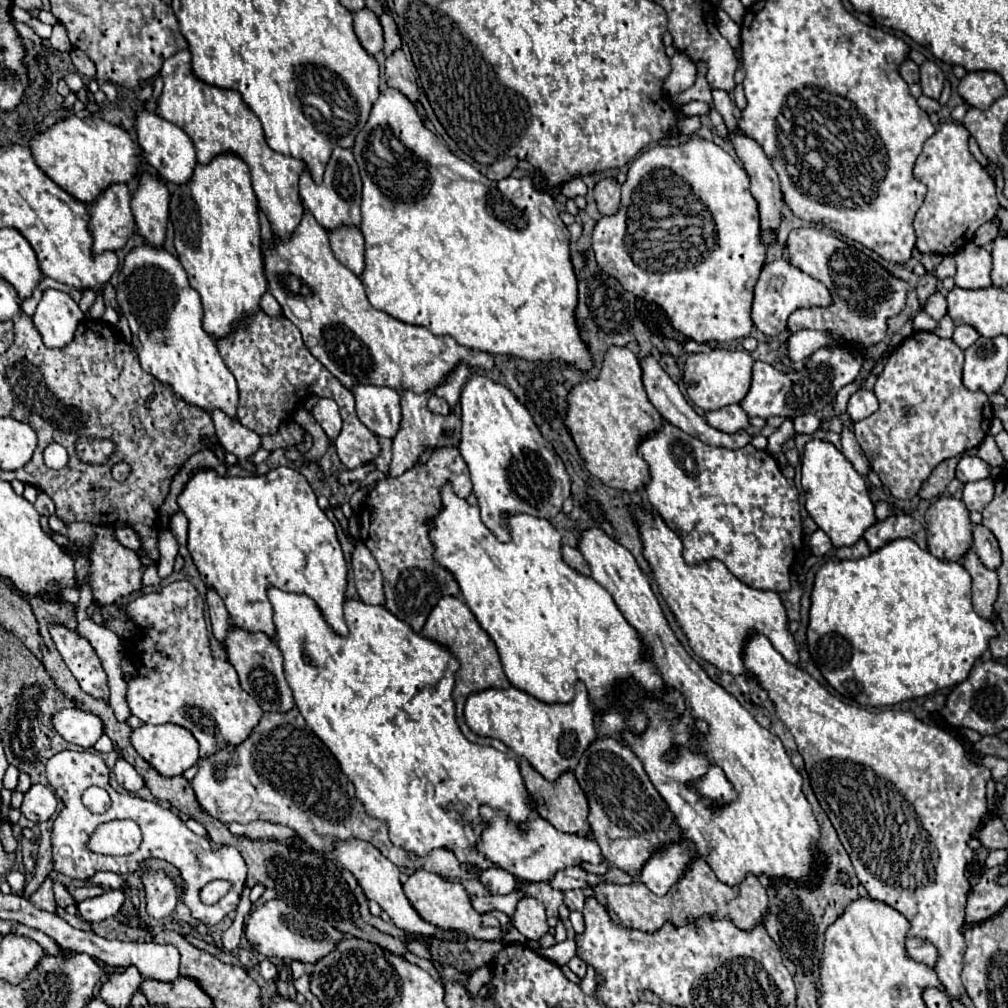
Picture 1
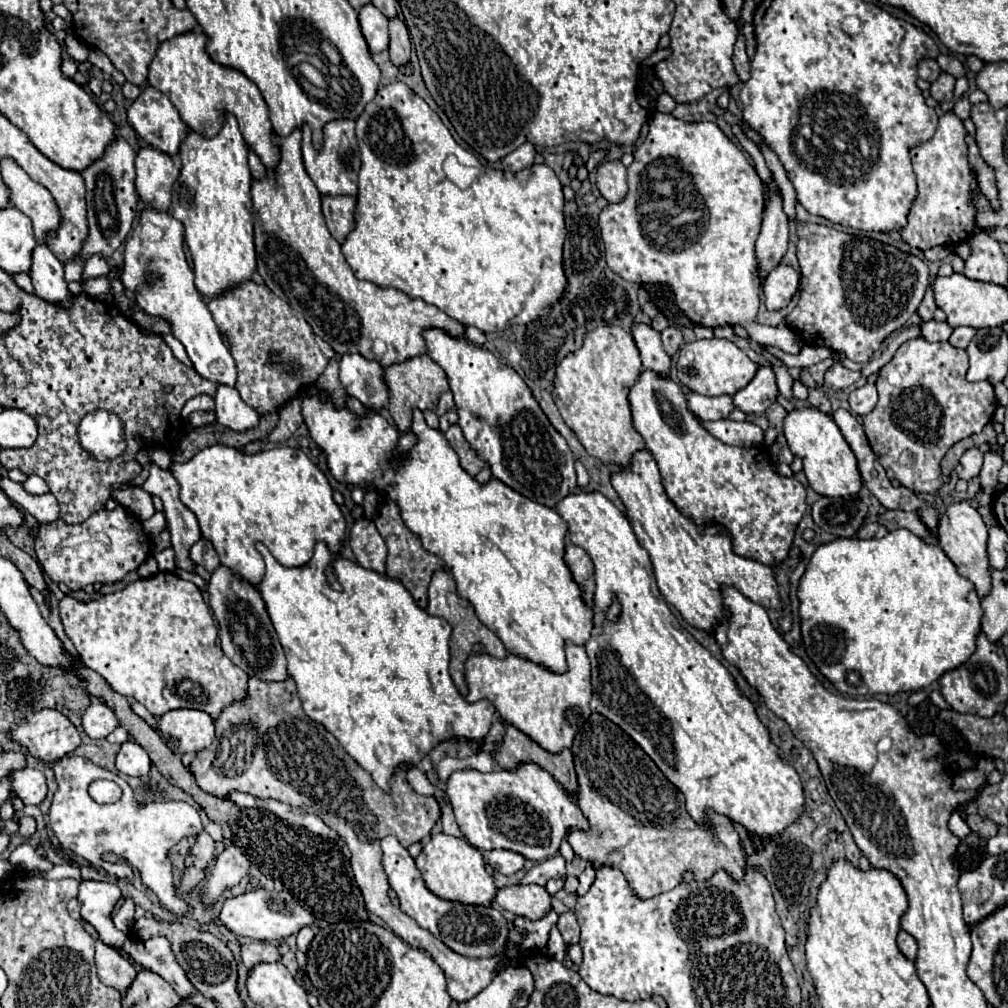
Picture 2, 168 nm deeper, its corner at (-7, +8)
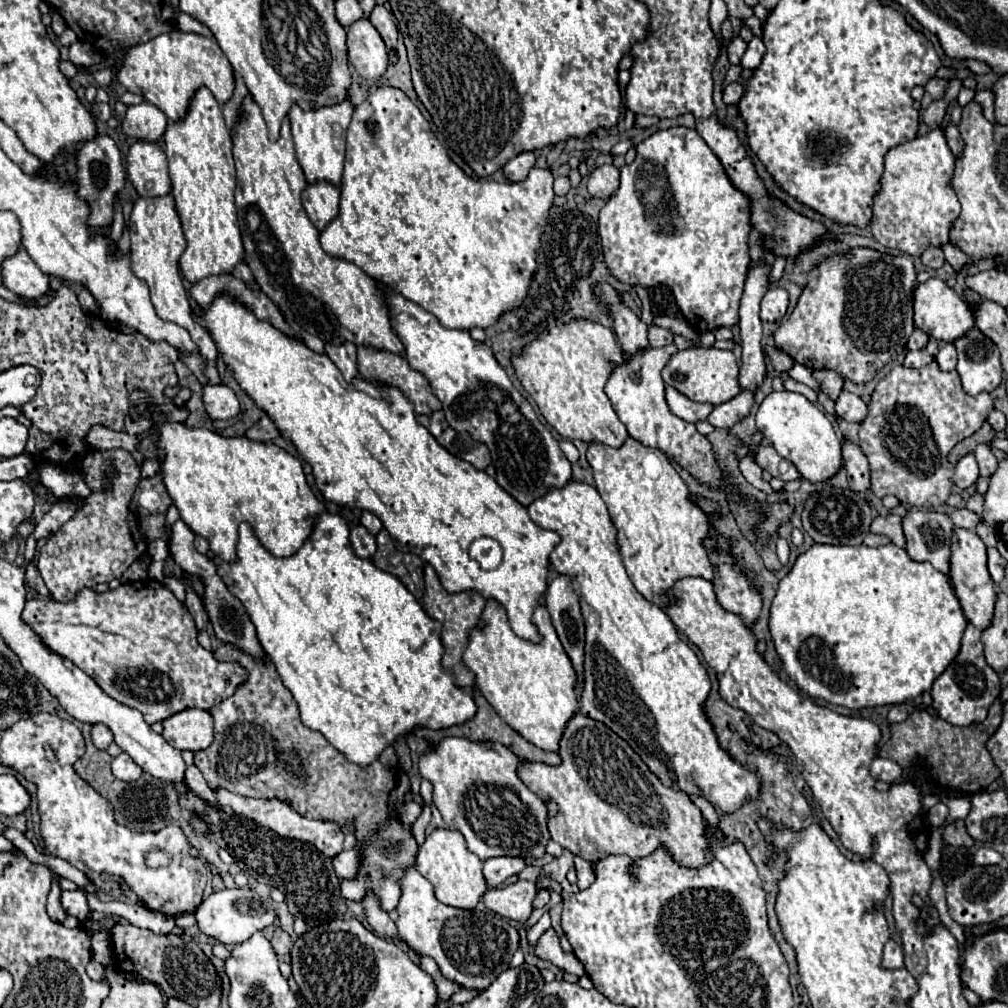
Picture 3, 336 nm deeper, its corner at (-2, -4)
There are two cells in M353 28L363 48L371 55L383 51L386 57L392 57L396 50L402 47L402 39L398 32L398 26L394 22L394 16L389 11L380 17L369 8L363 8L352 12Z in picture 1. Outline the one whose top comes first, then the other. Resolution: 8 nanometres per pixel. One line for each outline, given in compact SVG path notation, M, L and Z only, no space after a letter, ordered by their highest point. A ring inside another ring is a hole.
M365 7L357 12L352 12L352 16L355 34L363 48L371 55L382 51L384 47L383 27L375 12Z
M386 11L379 17L381 26L384 33L384 47L383 53L386 57L392 57L392 54L396 53L396 50L400 50L402 47L402 39L398 32L398 26L394 22L394 16L389 11Z

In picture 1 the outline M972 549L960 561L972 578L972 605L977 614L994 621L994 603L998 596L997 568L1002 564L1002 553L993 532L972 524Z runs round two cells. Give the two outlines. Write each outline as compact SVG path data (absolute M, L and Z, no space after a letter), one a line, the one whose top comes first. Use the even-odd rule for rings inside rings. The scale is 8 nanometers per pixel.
M972 524L972 536L972 550L987 568L997 571L1002 564L1002 553L993 532L982 524Z
M969 549L960 561L972 578L972 605L977 614L994 621L994 603L998 596L997 571L990 570L981 562L977 553Z

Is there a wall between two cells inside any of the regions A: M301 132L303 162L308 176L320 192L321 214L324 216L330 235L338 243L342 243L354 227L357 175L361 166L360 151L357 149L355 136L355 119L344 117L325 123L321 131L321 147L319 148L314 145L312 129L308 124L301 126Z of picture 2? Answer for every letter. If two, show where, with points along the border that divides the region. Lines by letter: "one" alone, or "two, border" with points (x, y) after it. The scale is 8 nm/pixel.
A: two, border (321, 195), (351, 194), (354, 197)

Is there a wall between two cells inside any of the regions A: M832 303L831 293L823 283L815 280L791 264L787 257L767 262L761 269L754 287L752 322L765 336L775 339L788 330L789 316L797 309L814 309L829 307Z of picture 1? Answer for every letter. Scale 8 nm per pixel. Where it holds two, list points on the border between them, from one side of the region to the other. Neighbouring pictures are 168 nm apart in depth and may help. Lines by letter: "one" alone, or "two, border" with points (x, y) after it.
A: one

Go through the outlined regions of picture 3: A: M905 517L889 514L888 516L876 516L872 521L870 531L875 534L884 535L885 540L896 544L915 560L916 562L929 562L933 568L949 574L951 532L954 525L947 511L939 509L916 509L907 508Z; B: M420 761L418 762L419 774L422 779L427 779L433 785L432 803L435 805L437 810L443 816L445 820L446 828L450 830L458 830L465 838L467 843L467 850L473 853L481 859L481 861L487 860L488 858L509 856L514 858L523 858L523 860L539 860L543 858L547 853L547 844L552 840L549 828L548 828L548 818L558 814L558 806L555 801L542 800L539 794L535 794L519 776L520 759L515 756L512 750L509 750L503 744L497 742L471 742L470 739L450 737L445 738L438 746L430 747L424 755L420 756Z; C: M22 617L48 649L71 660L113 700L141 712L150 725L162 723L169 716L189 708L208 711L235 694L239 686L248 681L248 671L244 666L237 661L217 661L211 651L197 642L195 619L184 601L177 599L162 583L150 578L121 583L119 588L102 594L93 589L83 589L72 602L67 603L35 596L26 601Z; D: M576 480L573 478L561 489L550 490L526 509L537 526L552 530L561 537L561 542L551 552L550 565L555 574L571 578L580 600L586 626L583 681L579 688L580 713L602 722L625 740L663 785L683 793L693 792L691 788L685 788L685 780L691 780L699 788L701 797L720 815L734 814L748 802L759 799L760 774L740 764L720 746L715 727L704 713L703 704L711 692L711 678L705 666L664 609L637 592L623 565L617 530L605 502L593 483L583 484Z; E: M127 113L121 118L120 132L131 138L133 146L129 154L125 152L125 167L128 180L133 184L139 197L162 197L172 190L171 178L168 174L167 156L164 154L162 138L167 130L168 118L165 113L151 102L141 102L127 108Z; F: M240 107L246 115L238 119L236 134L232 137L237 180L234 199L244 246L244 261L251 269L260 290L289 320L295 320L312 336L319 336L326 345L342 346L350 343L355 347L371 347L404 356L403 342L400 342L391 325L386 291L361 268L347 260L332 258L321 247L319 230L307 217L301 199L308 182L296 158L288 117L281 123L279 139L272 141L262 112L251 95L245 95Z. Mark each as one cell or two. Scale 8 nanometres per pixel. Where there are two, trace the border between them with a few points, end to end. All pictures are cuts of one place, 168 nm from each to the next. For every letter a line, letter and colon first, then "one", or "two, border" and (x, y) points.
A: two, border (902, 518), (901, 528), (905, 538), (904, 547)
B: one
C: one
D: one
E: two, border (133, 141), (148, 139), (160, 143)
F: one

